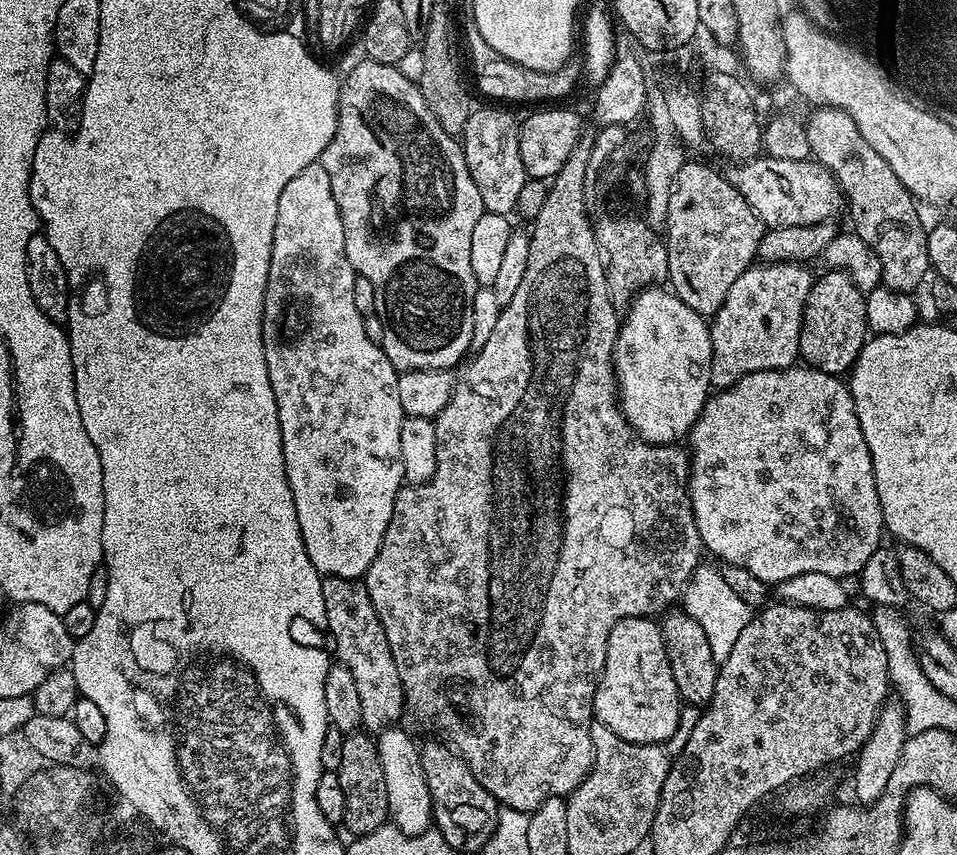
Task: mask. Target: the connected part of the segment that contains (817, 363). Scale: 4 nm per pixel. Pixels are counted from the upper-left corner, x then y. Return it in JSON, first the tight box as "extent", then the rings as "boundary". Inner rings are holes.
{"extent":[799,269,870,376],"boundary":[[[829,269],[825,273],[813,281],[804,297],[804,312],[800,315],[799,359],[807,367],[840,376],[855,364],[865,340],[870,336],[866,296],[844,272]]]}

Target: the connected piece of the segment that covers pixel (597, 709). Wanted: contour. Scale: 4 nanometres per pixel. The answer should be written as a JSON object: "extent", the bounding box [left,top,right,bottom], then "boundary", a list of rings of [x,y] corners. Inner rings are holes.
{"extent":[592,616,682,745],"boundary":[[[631,616],[618,622],[608,634],[608,641],[606,642],[606,656],[604,658],[604,668],[601,669],[599,677],[596,682],[596,692],[592,695],[592,710],[595,719],[601,724],[605,724],[608,729],[618,738],[622,738],[631,744],[658,744],[663,745],[670,737],[676,733],[680,728],[680,710],[682,701],[680,698],[680,691],[678,686],[674,686],[674,674],[670,670],[670,662],[666,654],[666,646],[664,645],[664,634],[659,623],[656,624],[652,618],[648,616]]]}

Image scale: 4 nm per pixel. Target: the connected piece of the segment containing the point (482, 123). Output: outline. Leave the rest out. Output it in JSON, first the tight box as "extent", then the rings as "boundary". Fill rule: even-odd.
{"extent":[462,106,530,217],"boundary":[[[476,106],[472,109],[462,133],[464,157],[466,166],[470,170],[470,178],[474,178],[478,194],[482,194],[484,211],[511,217],[516,212],[518,194],[530,179],[522,162],[520,124],[508,113],[511,111],[507,107],[488,107],[492,108]]]}

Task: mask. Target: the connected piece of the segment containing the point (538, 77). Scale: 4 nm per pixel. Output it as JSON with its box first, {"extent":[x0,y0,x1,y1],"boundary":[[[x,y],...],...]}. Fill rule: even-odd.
{"extent":[459,17,581,106],"boundary":[[[468,17],[466,22],[459,26],[459,31],[466,45],[467,55],[470,57],[470,72],[474,77],[475,91],[479,95],[481,92],[482,95],[489,96],[492,99],[489,101],[503,102],[508,106],[513,106],[512,104],[540,106],[545,102],[563,101],[560,99],[570,95],[581,83],[581,80],[576,77],[576,68],[559,68],[556,72],[539,72],[510,62],[505,56],[498,54],[498,50],[494,50],[494,46],[490,46],[486,38],[482,38],[482,30],[478,30],[478,22],[472,17]],[[474,75],[476,75],[476,80]]]}

